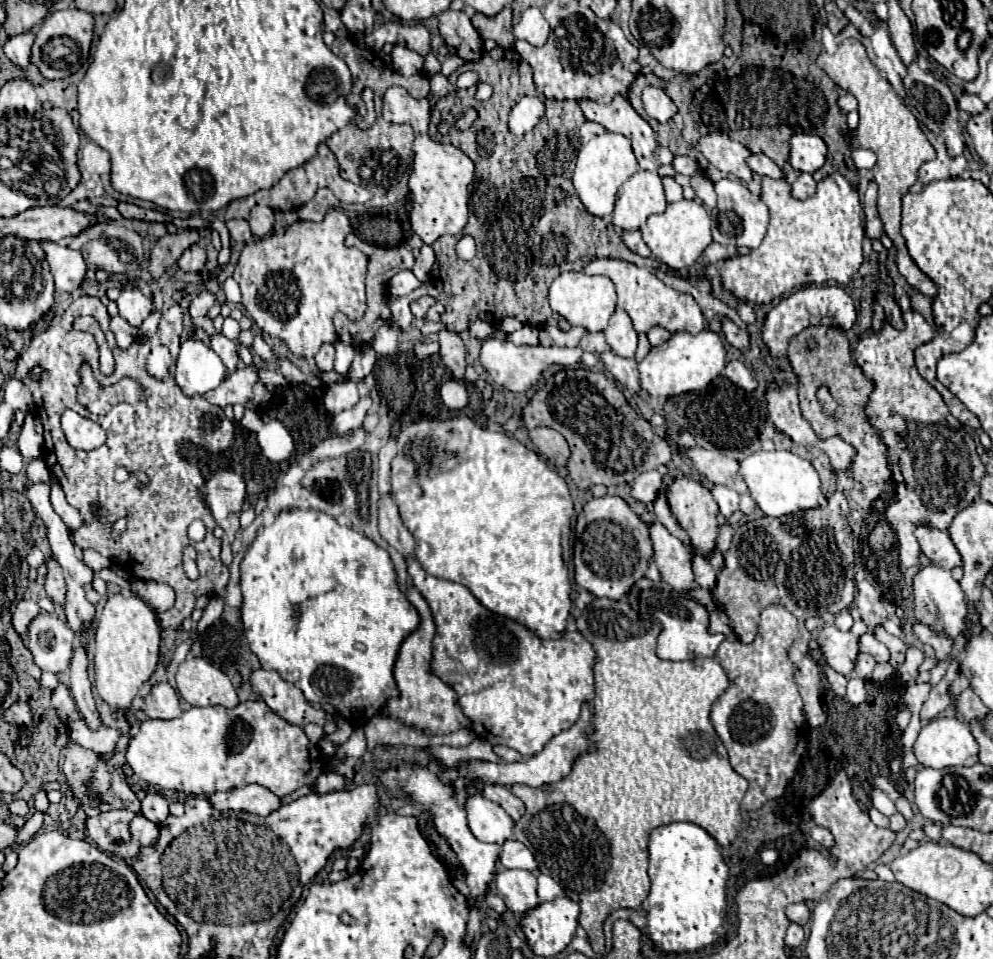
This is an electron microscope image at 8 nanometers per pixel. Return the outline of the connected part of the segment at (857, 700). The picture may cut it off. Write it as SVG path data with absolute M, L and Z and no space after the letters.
M851 678L849 684L847 684L847 696L845 696L845 698L847 698L851 704L857 706L857 704L861 704L861 702L865 700L865 696L867 696L867 694L865 694L865 684L863 684L861 680L857 680L857 678Z

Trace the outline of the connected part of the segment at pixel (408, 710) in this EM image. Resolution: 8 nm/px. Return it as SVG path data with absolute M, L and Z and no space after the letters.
M417 588L407 590L407 600L417 608L421 620L419 620L419 628L413 634L409 634L399 648L399 656L397 656L395 670L393 670L399 696L389 698L383 712L389 718L399 718L411 726L423 728L429 734L449 734L449 732L455 732L459 728L471 728L471 720L463 714L461 706L457 704L455 690L451 690L447 684L439 682L439 678L435 678L435 674L429 672L431 640L435 636L435 622L433 622L429 604Z

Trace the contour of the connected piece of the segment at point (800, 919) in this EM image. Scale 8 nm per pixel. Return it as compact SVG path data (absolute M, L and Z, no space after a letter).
M799 902L799 904L789 904L789 906L787 906L787 918L789 918L791 922L797 922L797 924L805 926L805 924L809 922L809 916L811 916L811 912L809 912L809 908L807 908L803 902Z

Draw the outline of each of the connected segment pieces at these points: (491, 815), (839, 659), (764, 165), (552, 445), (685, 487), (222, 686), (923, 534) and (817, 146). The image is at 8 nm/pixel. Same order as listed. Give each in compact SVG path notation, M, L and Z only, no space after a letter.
M471 794L465 800L465 810L469 828L477 840L501 846L505 840L511 838L515 822L499 804L479 794Z
M827 626L819 632L817 636L819 650L825 658L825 662L845 678L851 676L857 654L859 654L859 638L853 636L851 632L841 632L835 626Z
M751 154L749 160L747 160L749 168L755 172L755 174L761 174L761 176L769 176L773 180L781 180L783 178L783 170L771 160L767 158L765 154Z
M535 428L529 432L531 442L539 448L541 454L547 456L547 460L555 466L555 468L565 468L567 460L569 460L569 446L565 442L565 438L551 430L551 428Z
M675 478L673 484L667 488L667 502L669 502L671 514L677 518L679 526L689 534L691 544L697 548L697 552L701 556L709 556L715 550L715 538L717 538L717 532L719 532L719 526L717 526L719 506L713 500L711 492L695 480Z
M189 658L177 670L177 690L191 706L225 706L239 704L231 680L205 658Z
M917 526L915 530L915 538L921 546L921 552L935 564L939 566L947 566L949 570L955 566L961 566L961 556L955 548L955 544L951 542L949 534L931 526Z
M793 134L789 140L789 164L799 172L813 174L825 164L827 146L819 136Z

